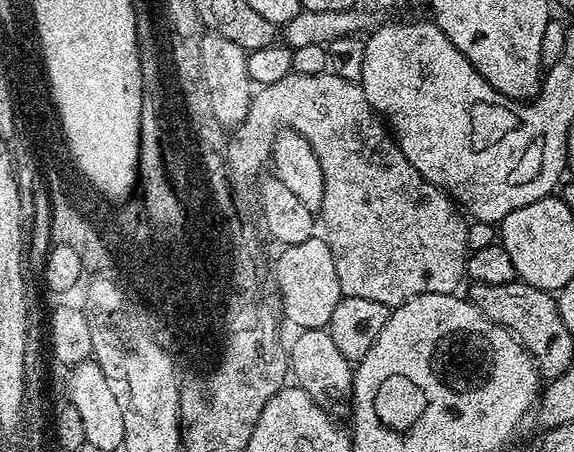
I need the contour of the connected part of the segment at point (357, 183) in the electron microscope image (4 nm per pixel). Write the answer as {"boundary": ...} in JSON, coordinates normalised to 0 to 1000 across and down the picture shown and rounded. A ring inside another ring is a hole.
{"boundary":[[[509,159],[502,168],[495,168],[495,177],[481,177],[481,186],[455,192],[443,212],[449,221],[449,235],[477,235],[477,243],[505,243],[505,270],[512,270],[514,292],[526,296],[537,310],[537,319],[544,319],[552,352],[557,354],[557,372],[564,383],[564,442],[556,465],[557,491],[559,498],[563,491],[570,511],[564,511],[564,524],[584,577],[587,617],[592,619],[592,642],[598,657],[632,657],[638,664],[650,664],[685,681],[733,650],[787,650],[800,639],[796,633],[812,615],[814,485],[791,440],[775,420],[751,407],[730,376],[718,372],[718,363],[711,363],[704,336],[686,312],[678,285],[669,277],[667,263],[641,230],[625,184],[608,181],[573,159],[551,168],[523,168]]]}

